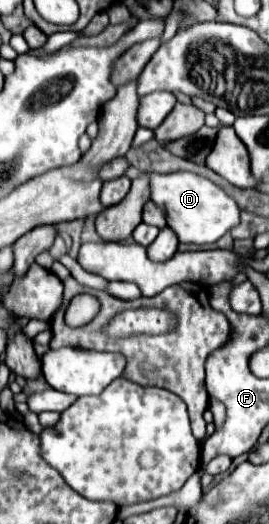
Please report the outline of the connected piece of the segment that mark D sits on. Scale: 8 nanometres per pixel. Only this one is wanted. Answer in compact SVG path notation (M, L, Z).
M177 171L169 175L153 173L151 175L151 201L163 207L167 217L167 227L171 227L181 243L215 243L225 233L241 223L241 209L233 197L229 197L213 181L199 177L189 171Z

